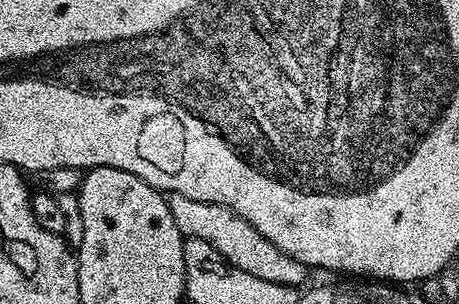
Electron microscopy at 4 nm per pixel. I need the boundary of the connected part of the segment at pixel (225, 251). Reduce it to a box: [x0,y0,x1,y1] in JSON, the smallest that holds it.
[168,194,308,288]

